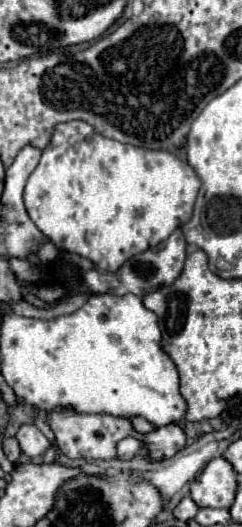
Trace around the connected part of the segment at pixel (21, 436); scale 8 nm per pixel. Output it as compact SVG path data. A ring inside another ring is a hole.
M22 425L16 433L16 439L20 443L22 453L28 457L42 455L50 447L50 441L44 437L44 433L36 425Z

